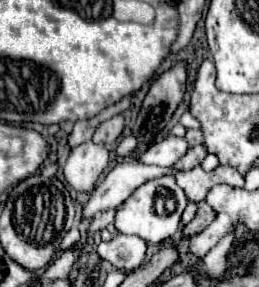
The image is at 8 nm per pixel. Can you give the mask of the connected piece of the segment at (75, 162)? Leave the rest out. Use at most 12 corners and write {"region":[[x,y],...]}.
{"region":[[92,141],[72,149],[64,177],[90,193],[108,161],[108,149]]}

